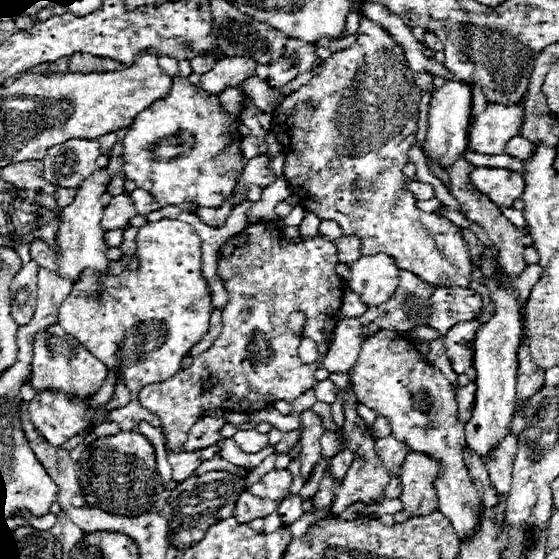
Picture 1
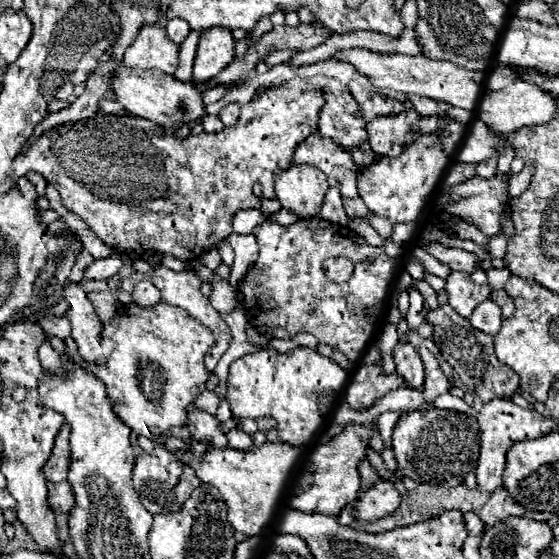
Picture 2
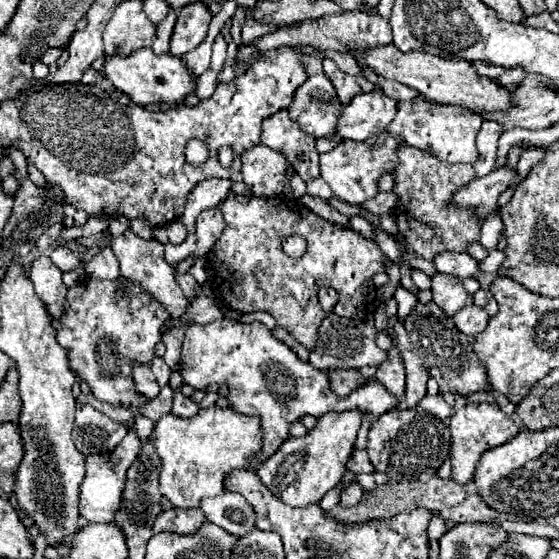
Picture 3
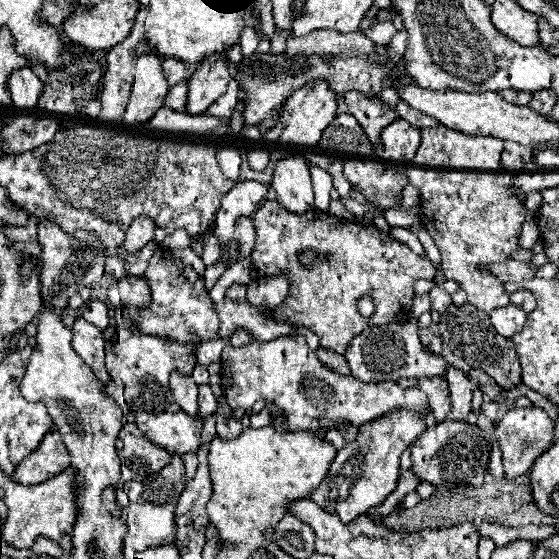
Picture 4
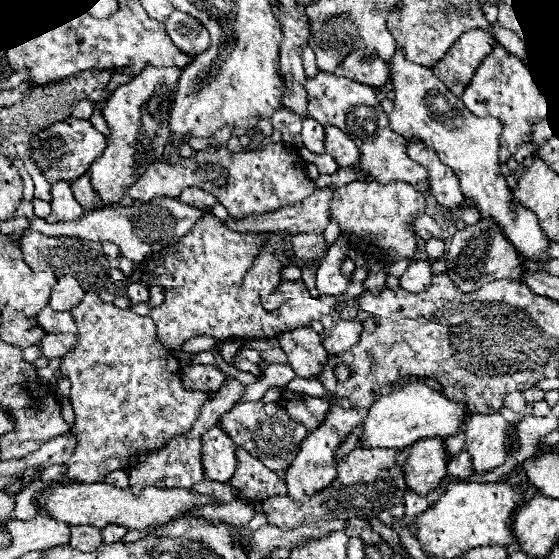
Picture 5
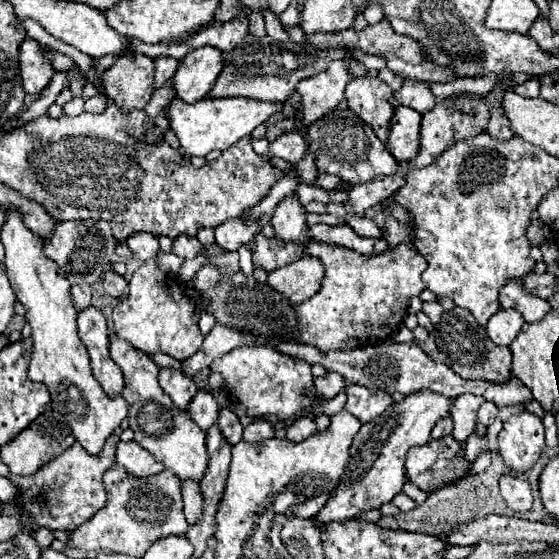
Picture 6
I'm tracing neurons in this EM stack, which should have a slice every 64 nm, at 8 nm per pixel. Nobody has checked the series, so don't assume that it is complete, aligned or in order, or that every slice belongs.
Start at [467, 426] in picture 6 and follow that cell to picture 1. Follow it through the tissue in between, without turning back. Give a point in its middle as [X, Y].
[182, 465]

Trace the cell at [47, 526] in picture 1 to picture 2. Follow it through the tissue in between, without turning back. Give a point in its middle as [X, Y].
[471, 551]

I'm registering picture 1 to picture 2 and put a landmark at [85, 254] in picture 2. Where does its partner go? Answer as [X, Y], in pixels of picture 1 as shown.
[278, 81]

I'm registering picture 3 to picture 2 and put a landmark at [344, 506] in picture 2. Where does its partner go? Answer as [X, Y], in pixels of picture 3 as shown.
[321, 503]

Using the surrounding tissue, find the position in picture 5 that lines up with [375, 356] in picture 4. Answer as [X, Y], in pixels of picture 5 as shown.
[160, 217]

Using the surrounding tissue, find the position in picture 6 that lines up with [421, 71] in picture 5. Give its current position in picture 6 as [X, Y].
[82, 445]

